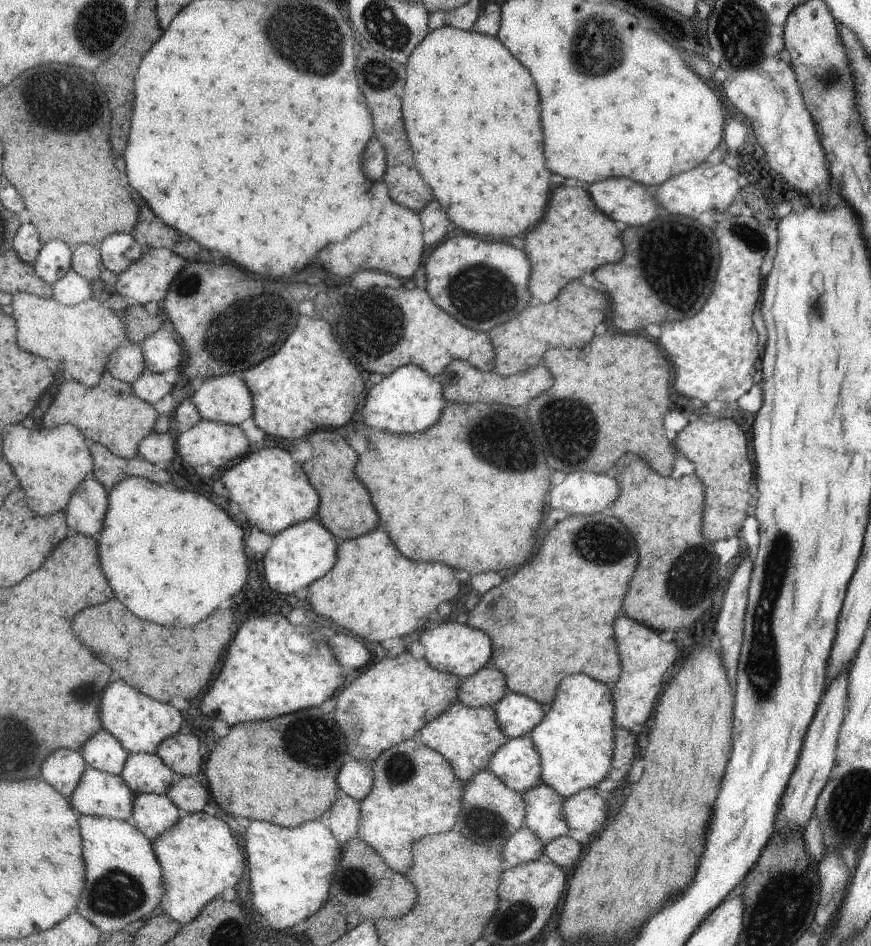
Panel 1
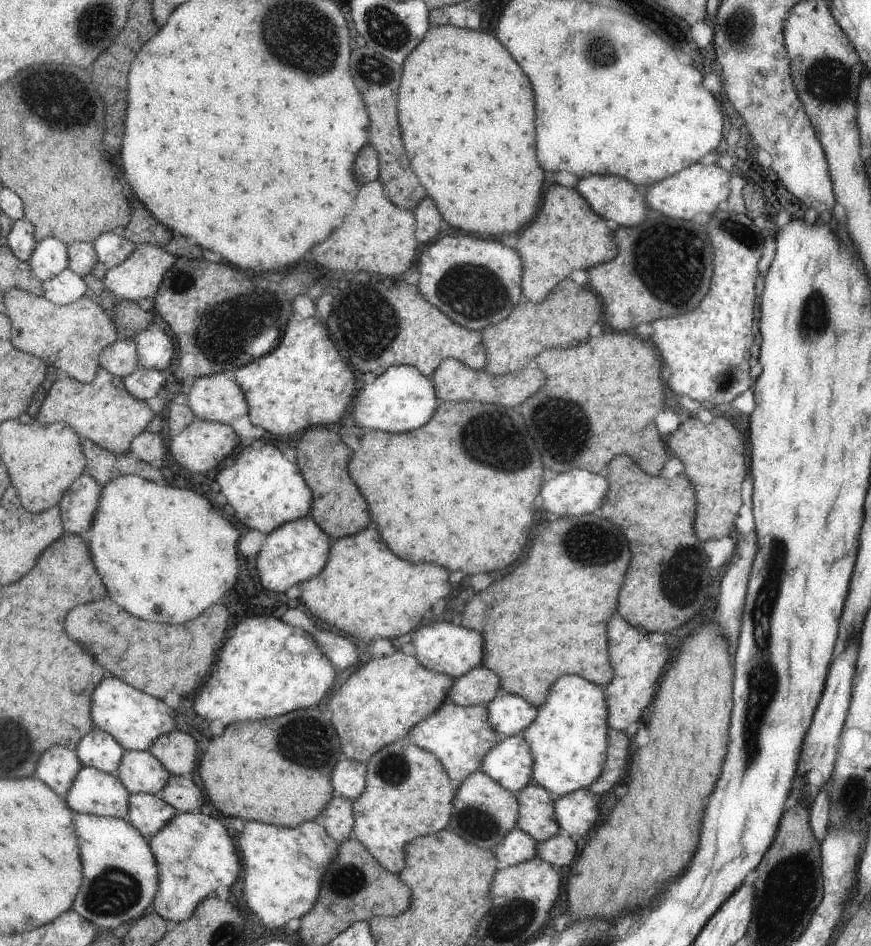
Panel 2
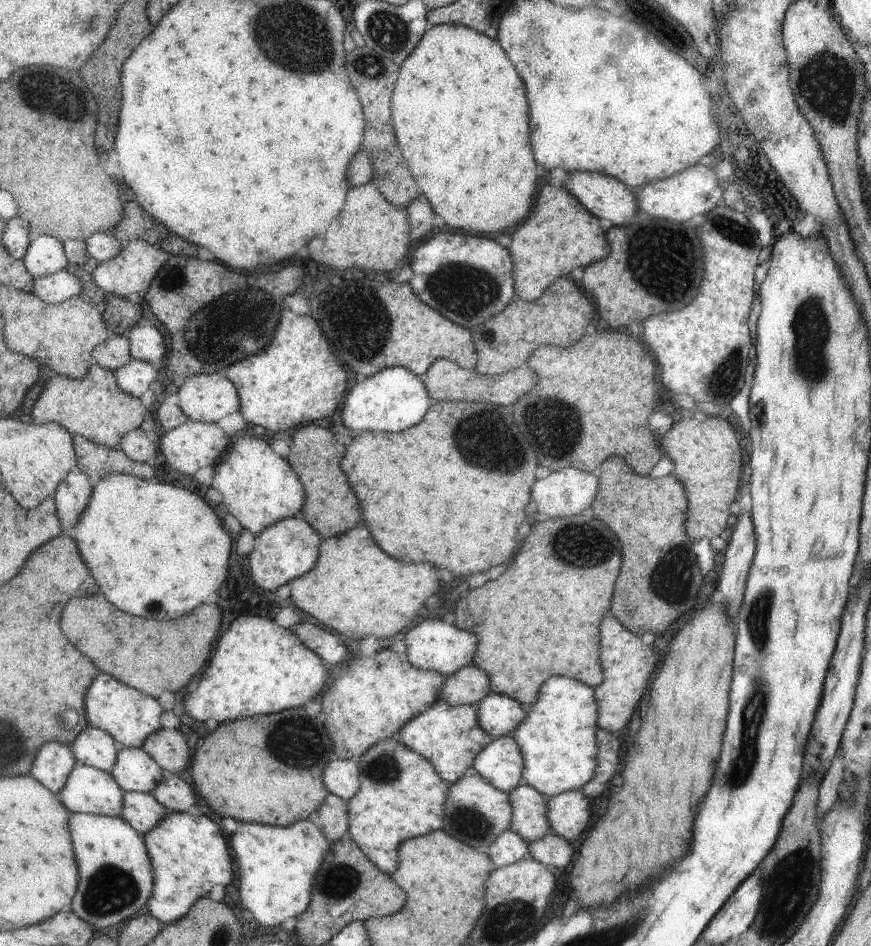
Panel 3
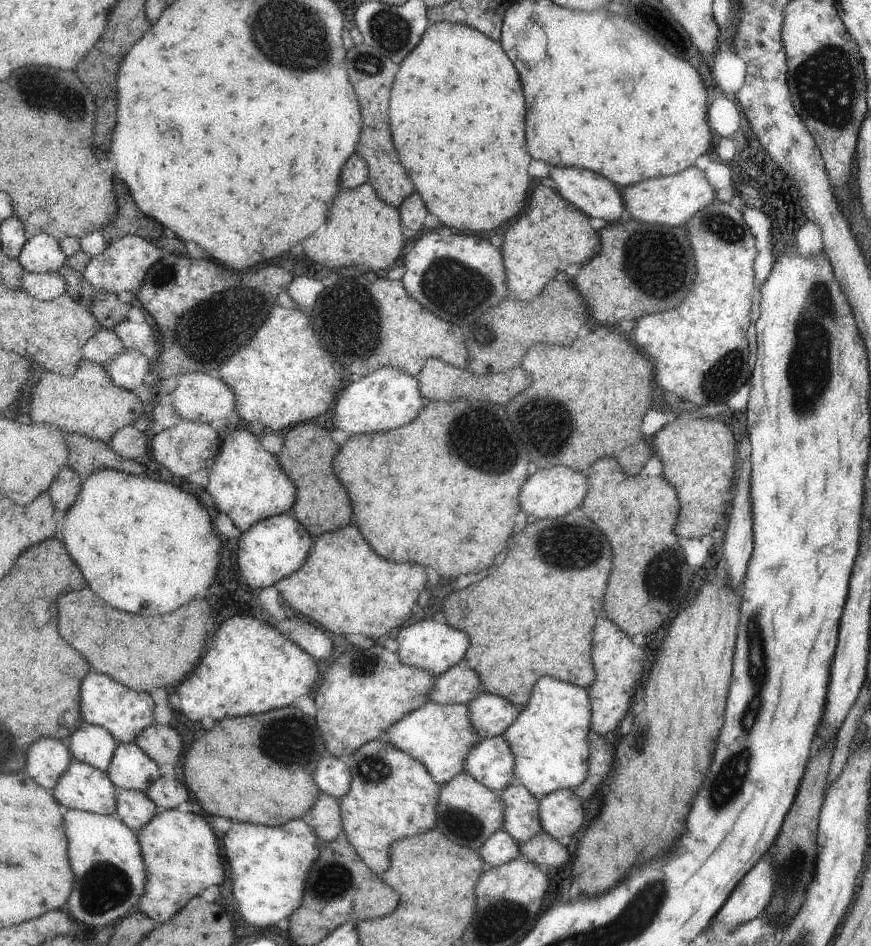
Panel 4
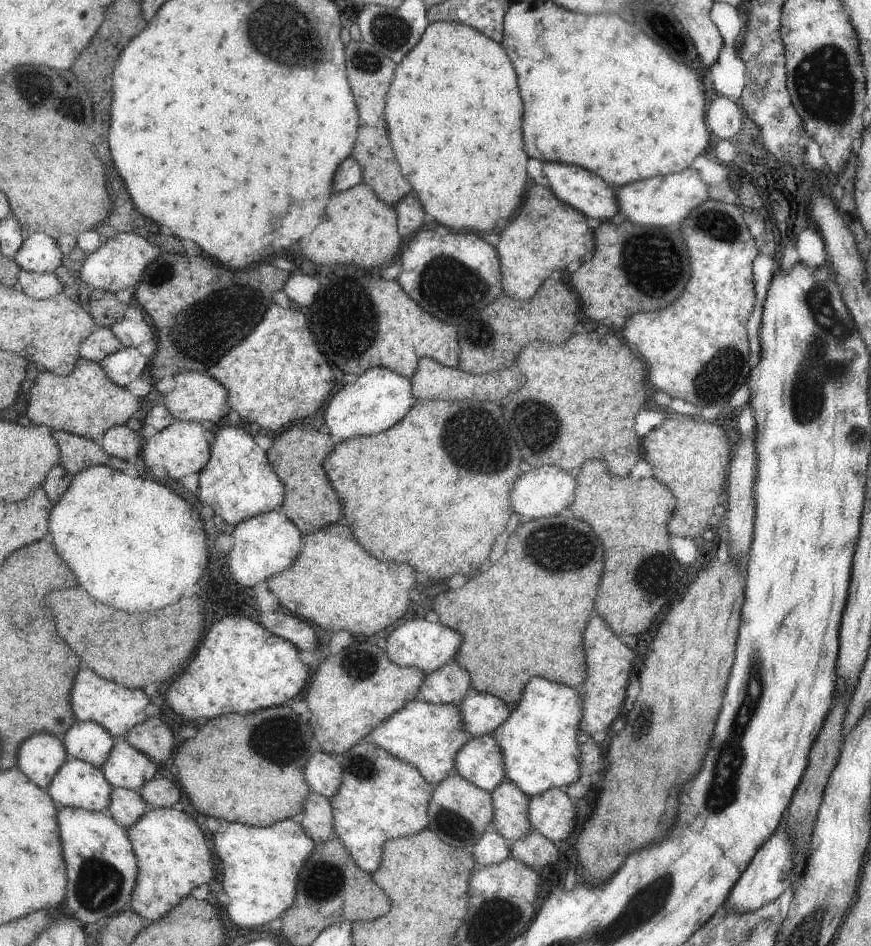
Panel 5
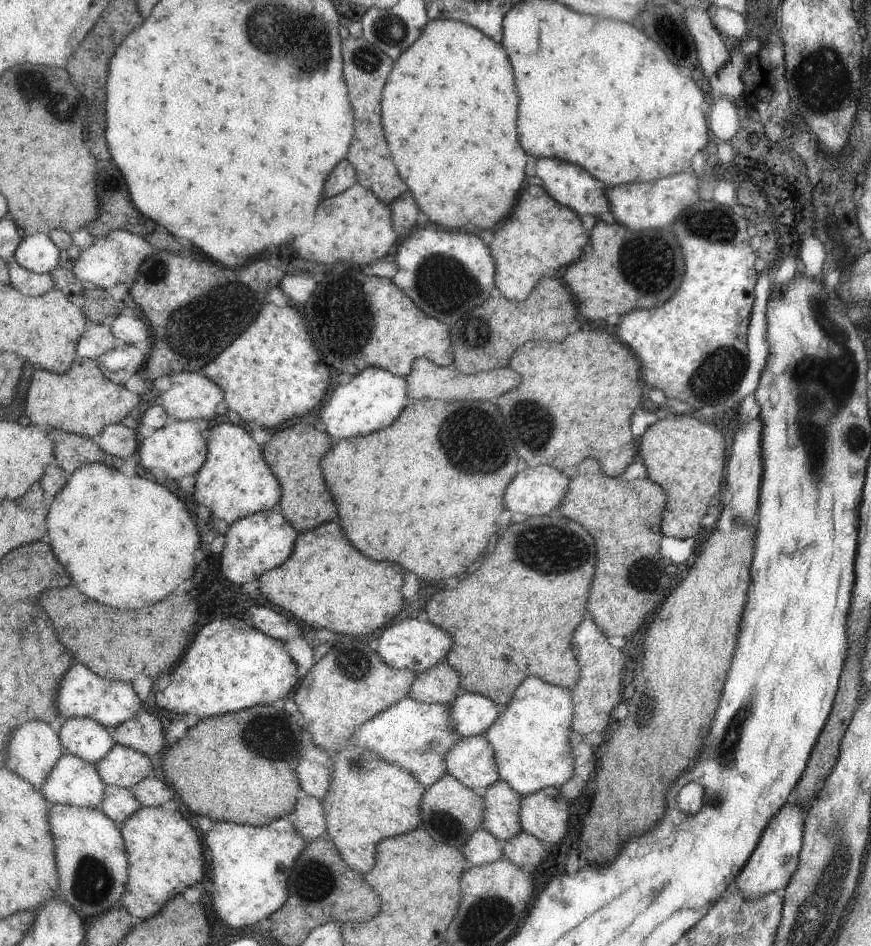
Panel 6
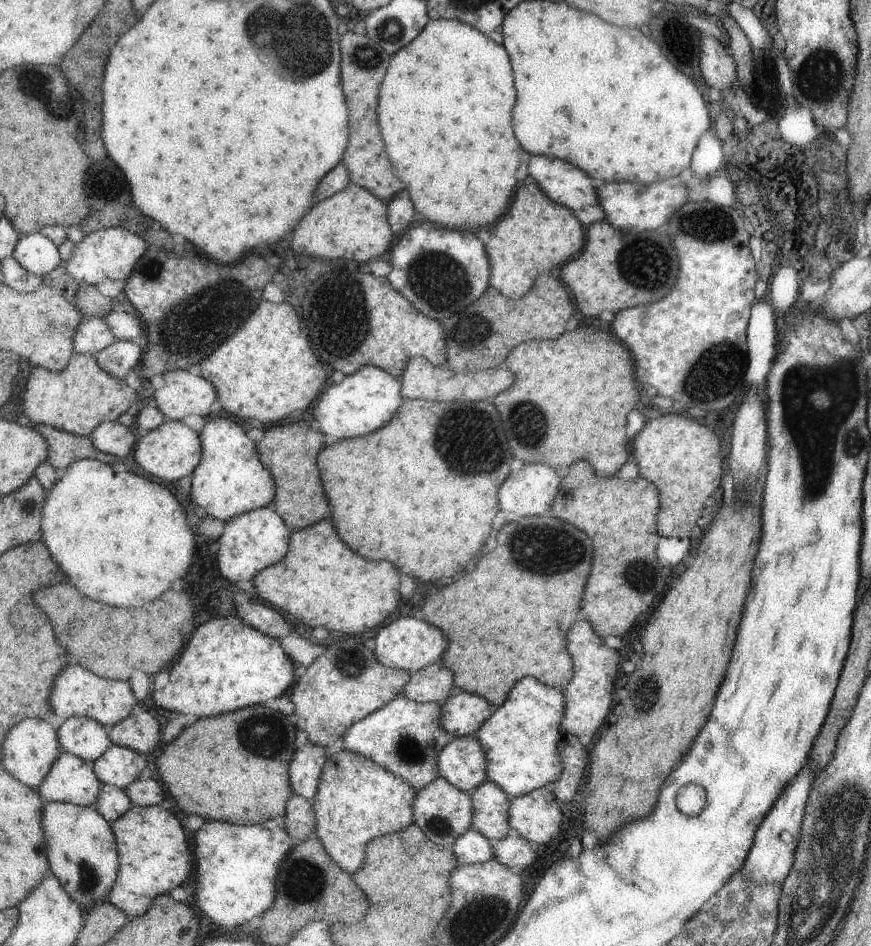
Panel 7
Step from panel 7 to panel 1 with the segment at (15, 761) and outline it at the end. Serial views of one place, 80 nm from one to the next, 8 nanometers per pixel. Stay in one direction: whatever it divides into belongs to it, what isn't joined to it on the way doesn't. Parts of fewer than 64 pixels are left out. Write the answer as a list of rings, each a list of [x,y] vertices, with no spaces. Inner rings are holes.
[[[59,749],[49,755],[42,770],[42,778],[52,784],[63,796],[71,798],[89,764],[82,751]]]

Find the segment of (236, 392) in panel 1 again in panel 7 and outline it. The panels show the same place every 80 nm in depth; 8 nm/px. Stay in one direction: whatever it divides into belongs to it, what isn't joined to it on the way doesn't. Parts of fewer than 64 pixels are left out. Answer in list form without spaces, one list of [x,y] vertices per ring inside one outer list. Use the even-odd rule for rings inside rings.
[[[177,369],[163,375],[165,385],[154,391],[156,406],[169,418],[179,421],[197,414],[211,418],[211,406],[218,400],[215,385],[195,370]]]

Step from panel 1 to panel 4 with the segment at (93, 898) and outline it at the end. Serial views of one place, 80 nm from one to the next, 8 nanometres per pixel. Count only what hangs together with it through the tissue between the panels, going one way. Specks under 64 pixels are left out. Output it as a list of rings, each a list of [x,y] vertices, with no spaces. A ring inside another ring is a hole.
[[[69,809],[64,819],[69,839],[68,851],[73,872],[76,874],[74,891],[68,900],[69,913],[90,929],[96,930],[97,926],[105,927],[107,924],[115,925],[131,912],[137,911],[141,899],[144,898],[148,884],[148,868],[144,861],[140,838],[136,831],[115,814],[104,815]]]

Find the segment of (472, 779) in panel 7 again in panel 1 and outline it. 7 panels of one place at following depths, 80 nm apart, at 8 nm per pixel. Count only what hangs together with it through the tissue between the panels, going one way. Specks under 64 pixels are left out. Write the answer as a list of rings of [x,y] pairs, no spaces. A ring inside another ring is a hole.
[[[529,735],[511,737],[496,750],[487,769],[520,794],[542,784],[540,751]]]

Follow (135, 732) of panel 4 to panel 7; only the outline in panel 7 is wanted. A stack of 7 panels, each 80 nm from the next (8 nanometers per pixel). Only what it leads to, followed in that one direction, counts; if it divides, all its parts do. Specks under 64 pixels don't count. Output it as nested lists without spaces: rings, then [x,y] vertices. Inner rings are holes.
[[[78,663],[68,664],[59,673],[52,688],[50,703],[53,712],[65,721],[74,716],[89,717],[110,728],[131,716],[140,705],[128,681],[100,677]]]

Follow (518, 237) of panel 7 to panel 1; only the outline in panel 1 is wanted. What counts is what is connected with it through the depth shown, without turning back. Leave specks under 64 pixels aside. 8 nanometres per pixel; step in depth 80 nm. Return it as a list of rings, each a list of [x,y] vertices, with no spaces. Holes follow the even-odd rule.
[[[559,186],[553,190],[553,196],[549,196],[548,206],[549,212],[545,212],[539,224],[523,237],[522,250],[531,261],[533,270],[529,275],[528,289],[532,302],[536,303],[551,302],[561,287],[570,280],[579,279],[585,272],[592,273],[605,262],[619,262],[623,258],[624,243],[623,240],[619,240],[619,230],[615,228],[615,222],[611,222],[611,218],[596,207],[585,188]]]

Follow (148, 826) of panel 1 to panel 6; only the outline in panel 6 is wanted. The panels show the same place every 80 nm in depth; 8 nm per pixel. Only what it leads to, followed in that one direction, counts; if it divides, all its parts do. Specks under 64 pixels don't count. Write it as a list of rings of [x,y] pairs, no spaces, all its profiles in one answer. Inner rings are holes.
[[[108,785],[101,810],[118,824],[124,823],[143,807],[133,789]]]

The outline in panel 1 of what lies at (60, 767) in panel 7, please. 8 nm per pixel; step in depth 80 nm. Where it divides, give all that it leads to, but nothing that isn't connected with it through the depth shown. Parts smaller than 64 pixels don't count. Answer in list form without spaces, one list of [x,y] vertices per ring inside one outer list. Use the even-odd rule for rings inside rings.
[[[89,766],[71,801],[80,815],[133,822],[136,798],[122,775]]]

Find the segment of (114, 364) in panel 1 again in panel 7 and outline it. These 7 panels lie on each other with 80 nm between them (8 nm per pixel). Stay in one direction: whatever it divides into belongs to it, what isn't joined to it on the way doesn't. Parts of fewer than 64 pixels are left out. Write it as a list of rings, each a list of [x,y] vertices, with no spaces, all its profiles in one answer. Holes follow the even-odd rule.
[[[84,318],[74,336],[74,352],[96,355],[117,340],[106,319]]]

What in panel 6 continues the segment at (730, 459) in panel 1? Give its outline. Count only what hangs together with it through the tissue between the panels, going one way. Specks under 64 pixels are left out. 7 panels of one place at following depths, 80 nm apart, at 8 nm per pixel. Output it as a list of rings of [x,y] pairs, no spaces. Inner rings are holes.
[[[666,412],[639,437],[640,456],[645,464],[649,480],[655,481],[666,494],[666,506],[662,516],[661,532],[665,537],[684,539],[693,537],[699,530],[699,520],[705,516],[709,500],[723,487],[723,460],[725,446],[721,432],[711,424],[699,422],[699,418],[676,415],[669,418]]]

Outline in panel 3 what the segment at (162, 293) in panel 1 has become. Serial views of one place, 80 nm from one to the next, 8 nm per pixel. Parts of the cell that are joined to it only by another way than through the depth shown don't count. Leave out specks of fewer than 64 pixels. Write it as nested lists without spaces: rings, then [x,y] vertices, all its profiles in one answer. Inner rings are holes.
[[[139,239],[124,243],[122,251],[111,260],[98,262],[99,266],[91,273],[94,288],[101,288],[105,294],[119,295],[147,294],[156,279],[157,273],[169,262],[171,255],[161,246],[155,246],[149,241]]]

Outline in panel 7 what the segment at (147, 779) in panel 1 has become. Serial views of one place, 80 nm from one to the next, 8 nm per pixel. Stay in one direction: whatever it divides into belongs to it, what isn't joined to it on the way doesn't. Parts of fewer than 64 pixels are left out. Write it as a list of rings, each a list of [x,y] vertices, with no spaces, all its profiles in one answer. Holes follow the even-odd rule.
[[[115,745],[94,763],[97,776],[105,784],[115,785],[122,789],[137,780],[141,770],[147,766],[147,755],[132,748]]]

